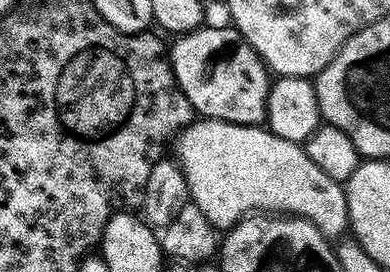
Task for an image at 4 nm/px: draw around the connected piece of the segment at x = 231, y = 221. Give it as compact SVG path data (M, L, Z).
M198 118L195 119L193 124L186 125L185 128L181 129L177 140L178 156L176 155L176 160L181 167L183 174L186 176L186 185L190 191L190 200L204 214L204 218L208 218L208 222L213 224L215 228L219 230L229 230L247 214L254 214L259 210L265 210L270 214L289 213L289 215L292 216L300 216L303 220L310 220L321 230L322 235L327 238L335 238L334 236L338 235L338 237L341 237L343 235L341 232L343 231L345 233L347 231L350 215L346 209L345 187L343 187L339 181L334 180L326 174L324 170L322 170L320 166L309 157L303 145L288 142L284 138L272 134L270 129L265 126L255 126L253 124L229 124L223 120L212 120L209 118Z

